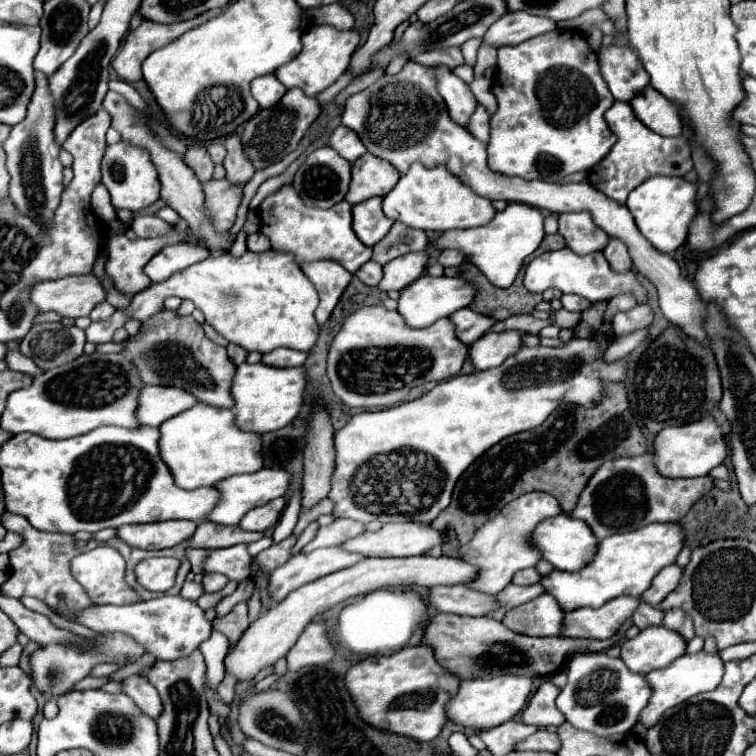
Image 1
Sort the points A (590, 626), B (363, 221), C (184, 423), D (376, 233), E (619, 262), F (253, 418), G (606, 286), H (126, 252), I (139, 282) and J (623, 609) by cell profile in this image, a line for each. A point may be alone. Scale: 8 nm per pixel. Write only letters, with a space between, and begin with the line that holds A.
A J
B D
C
E
F
G
H I

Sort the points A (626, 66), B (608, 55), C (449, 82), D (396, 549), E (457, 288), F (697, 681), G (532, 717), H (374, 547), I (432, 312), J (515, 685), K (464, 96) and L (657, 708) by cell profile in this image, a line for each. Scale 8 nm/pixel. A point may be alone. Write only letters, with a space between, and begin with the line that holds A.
A B
C K
D H
E I
F L
G
J

